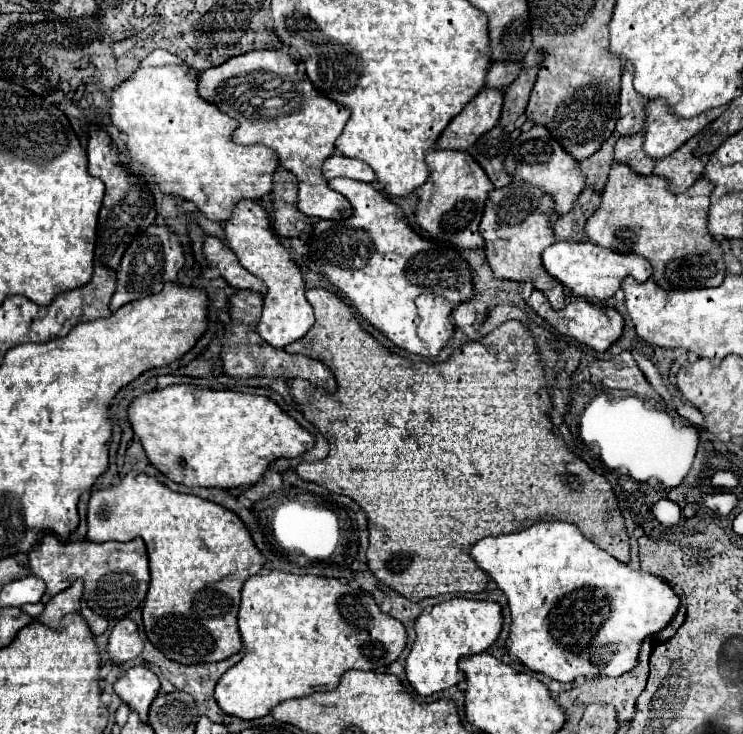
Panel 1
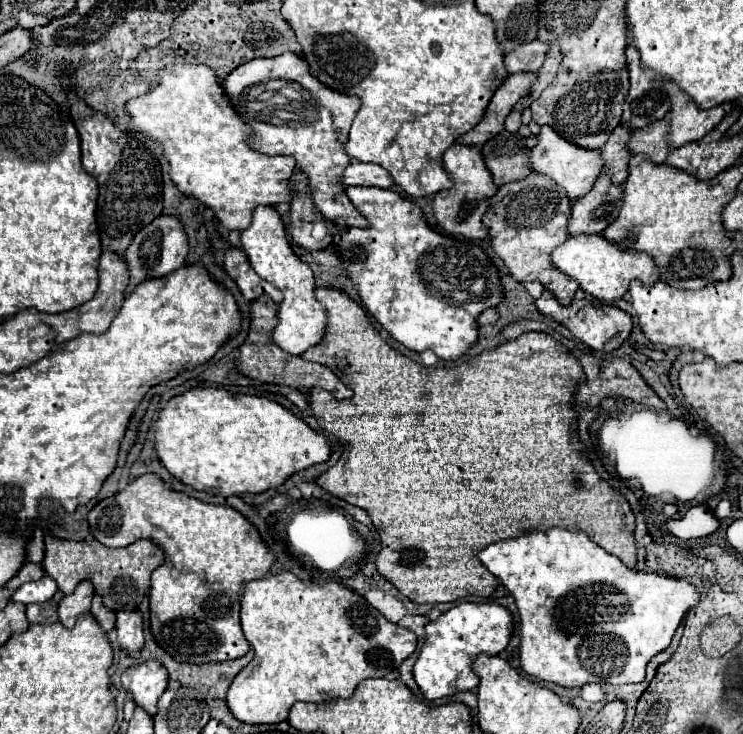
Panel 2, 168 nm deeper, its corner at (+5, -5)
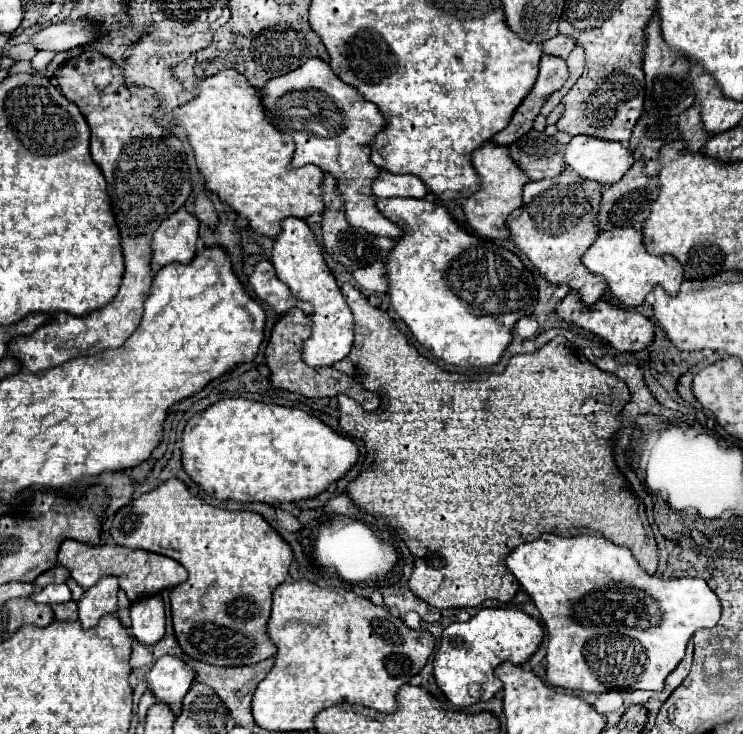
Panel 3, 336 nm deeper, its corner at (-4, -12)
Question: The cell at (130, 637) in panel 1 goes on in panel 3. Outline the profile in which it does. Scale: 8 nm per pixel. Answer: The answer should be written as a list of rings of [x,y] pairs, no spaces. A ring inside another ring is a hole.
[[[143,596],[131,608],[131,634],[145,646],[153,646],[165,636],[165,606],[161,596]]]

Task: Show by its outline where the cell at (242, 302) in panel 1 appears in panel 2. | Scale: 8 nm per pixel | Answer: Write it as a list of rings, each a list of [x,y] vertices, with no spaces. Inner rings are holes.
[[[258,297],[250,303],[250,329],[246,341],[240,345],[240,359],[238,359],[238,371],[250,379],[262,381],[262,383],[274,383],[284,387],[322,387],[330,391],[336,399],[352,397],[352,391],[342,385],[342,381],[328,369],[318,363],[308,363],[302,357],[288,355],[278,345],[272,343],[272,329],[276,323],[276,303],[270,297]]]

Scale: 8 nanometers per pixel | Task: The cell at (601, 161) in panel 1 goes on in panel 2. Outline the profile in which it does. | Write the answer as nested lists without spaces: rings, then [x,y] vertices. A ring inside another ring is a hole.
[[[618,125],[614,133],[610,133],[608,143],[600,149],[600,157],[604,161],[604,169],[610,171],[610,181],[614,185],[622,185],[628,175],[630,151],[626,151],[626,141],[630,139],[630,129]]]

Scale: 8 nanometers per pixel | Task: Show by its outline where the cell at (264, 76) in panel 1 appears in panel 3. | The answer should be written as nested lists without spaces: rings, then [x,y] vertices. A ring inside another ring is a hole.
[[[309,58],[301,68],[265,84],[263,106],[273,126],[291,134],[295,140],[297,150],[291,164],[315,164],[339,182],[339,192],[343,192],[345,198],[347,220],[353,226],[395,240],[403,234],[397,224],[391,224],[391,220],[379,212],[375,204],[377,198],[371,192],[371,184],[381,172],[381,168],[371,162],[371,138],[385,128],[385,116],[375,104],[367,102],[355,88],[339,80],[327,62]]]

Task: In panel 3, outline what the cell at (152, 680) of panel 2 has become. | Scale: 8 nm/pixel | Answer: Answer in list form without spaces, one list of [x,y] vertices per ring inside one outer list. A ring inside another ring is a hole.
[[[165,654],[153,664],[145,680],[151,692],[155,694],[155,698],[159,702],[169,704],[175,710],[175,714],[179,714],[183,696],[189,692],[191,684],[195,682],[195,670],[179,656]]]

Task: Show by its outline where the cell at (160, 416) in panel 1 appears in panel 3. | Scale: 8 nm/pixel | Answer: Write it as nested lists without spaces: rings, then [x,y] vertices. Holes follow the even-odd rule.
[[[227,398],[191,418],[183,432],[183,468],[185,472],[217,500],[265,502],[271,506],[315,498],[355,466],[359,458],[357,444],[331,426],[299,408],[285,408],[245,398]]]

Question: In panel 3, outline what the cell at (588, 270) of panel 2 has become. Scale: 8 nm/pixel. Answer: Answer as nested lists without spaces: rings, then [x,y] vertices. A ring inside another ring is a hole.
[[[611,228],[599,234],[599,238],[593,242],[593,246],[585,252],[583,264],[605,278],[609,284],[611,294],[629,308],[641,306],[645,302],[645,296],[661,284],[669,294],[677,294],[679,286],[683,282],[683,266],[675,256],[653,256],[645,250],[641,230],[635,228]]]

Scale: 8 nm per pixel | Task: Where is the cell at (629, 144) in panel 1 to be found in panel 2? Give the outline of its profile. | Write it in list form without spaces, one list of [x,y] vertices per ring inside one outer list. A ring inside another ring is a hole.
[[[664,117],[642,129],[636,129],[630,141],[626,143],[626,149],[632,151],[632,155],[646,155],[654,165],[662,165],[662,161],[670,153],[666,145],[666,133],[668,133],[668,119]]]

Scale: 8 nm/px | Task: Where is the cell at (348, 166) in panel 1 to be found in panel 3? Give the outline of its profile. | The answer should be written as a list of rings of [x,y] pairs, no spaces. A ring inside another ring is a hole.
[[[383,170],[379,178],[373,182],[373,194],[379,198],[425,198],[429,194],[429,188],[423,184],[423,180],[419,180],[413,174],[399,176]]]

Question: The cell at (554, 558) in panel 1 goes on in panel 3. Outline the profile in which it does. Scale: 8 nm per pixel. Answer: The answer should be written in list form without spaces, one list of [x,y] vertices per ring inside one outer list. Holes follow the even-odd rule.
[[[543,534],[539,540],[529,542],[529,544],[521,544],[519,548],[515,548],[515,552],[511,552],[509,558],[507,558],[507,568],[515,574],[515,578],[521,582],[521,586],[535,600],[535,606],[539,608],[541,618],[545,622],[545,630],[547,630],[547,636],[549,636],[549,644],[547,644],[547,680],[549,680],[549,684],[559,686],[559,688],[567,688],[567,690],[581,690],[581,692],[593,692],[593,694],[603,694],[603,692],[609,692],[609,690],[661,692],[665,688],[665,678],[683,660],[689,638],[701,628],[713,628],[721,618],[721,602],[703,578],[669,578],[669,580],[665,580],[665,578],[659,578],[659,576],[651,576],[639,566],[639,562],[633,558],[629,548],[617,546],[609,540],[605,540],[603,536],[579,534],[579,536],[573,536],[573,538],[563,538],[563,536],[555,536],[555,534]]]

